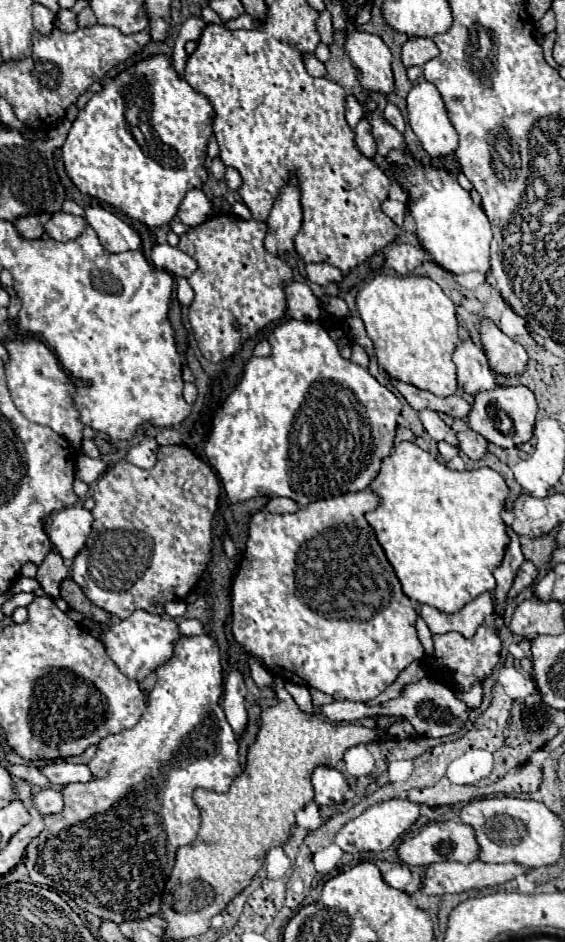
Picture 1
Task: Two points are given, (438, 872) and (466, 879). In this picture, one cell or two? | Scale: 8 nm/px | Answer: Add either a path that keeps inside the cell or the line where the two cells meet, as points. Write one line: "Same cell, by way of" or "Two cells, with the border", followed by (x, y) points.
Same cell, by way of (463, 876)

